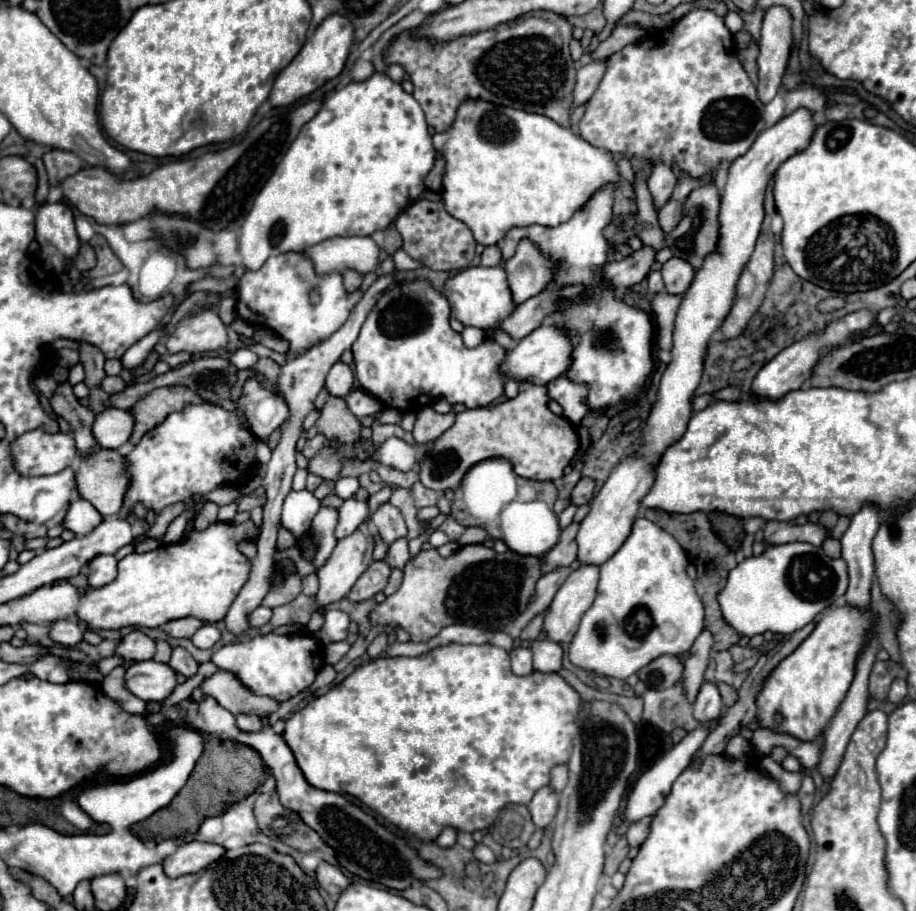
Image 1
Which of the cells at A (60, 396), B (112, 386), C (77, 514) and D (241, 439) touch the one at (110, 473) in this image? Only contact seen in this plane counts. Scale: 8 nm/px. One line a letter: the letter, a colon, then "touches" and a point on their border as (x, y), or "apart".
A: touches (90, 454)
B: apart
C: touches (93, 506)
D: touches (129, 483)

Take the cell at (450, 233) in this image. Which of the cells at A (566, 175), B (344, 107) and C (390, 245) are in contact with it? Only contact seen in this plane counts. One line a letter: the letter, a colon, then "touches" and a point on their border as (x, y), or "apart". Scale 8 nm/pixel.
A: touches (459, 220)
B: touches (406, 208)
C: touches (400, 235)

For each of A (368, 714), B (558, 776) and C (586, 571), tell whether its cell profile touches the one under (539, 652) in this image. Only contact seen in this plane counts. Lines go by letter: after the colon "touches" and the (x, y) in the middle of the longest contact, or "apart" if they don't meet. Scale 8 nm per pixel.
A: touches (545, 672)
B: apart
C: touches (554, 640)

